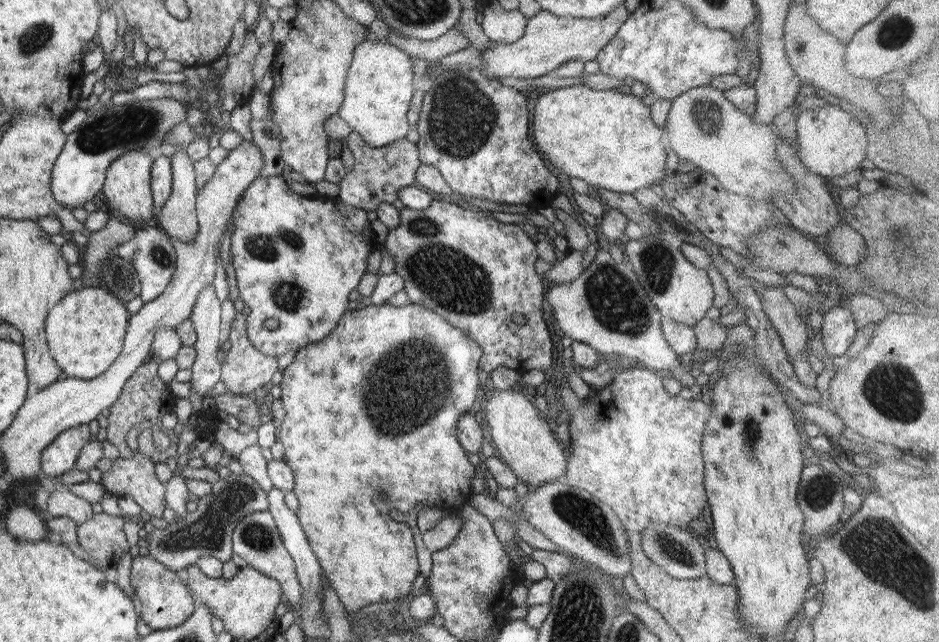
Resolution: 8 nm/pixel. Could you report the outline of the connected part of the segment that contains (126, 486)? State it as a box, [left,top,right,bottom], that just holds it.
[99,456,166,518]

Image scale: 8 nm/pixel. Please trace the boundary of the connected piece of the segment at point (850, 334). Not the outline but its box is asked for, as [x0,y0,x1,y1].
[822,306,857,356]

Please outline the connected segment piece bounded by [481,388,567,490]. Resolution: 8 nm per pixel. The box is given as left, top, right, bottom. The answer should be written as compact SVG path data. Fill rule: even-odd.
M511 388L503 391L494 390L489 397L484 397L481 407L483 423L489 426L490 440L495 444L501 460L513 471L517 479L521 479L531 490L538 488L541 484L563 480L563 476L567 472L563 448L553 438L553 434L547 426L548 421L542 418L534 404L531 404L522 393L513 391Z

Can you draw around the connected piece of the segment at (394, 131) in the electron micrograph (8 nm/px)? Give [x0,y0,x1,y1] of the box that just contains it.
[337,39,413,148]

